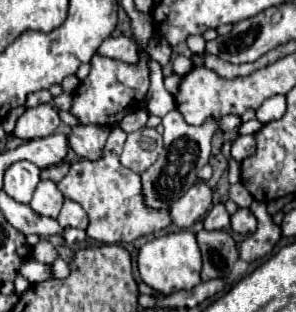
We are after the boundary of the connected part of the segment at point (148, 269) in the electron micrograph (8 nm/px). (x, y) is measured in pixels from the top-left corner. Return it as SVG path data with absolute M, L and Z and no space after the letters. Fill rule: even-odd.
M178 230L146 242L138 252L138 272L142 280L160 294L192 290L200 282L202 258L192 230Z

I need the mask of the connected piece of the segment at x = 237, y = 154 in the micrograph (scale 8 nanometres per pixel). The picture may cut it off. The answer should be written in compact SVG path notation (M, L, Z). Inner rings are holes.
M246 134L246 136L240 136L240 138L232 144L230 154L232 154L232 158L234 158L236 162L242 162L242 160L250 158L250 154L254 154L254 150L256 150L254 136L252 136L252 134Z

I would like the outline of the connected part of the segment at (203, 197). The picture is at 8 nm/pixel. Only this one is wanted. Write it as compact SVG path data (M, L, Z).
M196 182L182 198L170 206L172 222L180 228L190 228L212 206L212 188L206 182Z

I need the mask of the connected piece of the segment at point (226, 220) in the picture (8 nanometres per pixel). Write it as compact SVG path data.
M216 204L204 218L206 230L226 230L230 226L230 214L226 212L224 204Z

